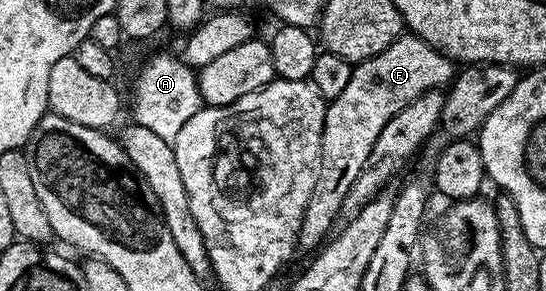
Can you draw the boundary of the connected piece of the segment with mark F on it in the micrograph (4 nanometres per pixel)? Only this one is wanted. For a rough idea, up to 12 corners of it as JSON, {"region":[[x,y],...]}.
{"region":[[404,33],[325,112],[300,251],[332,233],[385,124],[457,66]]}

